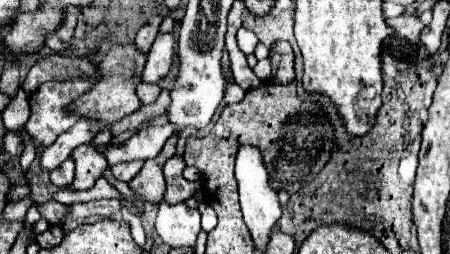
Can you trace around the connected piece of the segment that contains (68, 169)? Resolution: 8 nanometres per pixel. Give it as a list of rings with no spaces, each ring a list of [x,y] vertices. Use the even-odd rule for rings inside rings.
[[[66,159],[56,171],[50,173],[50,181],[60,187],[60,189],[66,189],[72,185],[74,181],[74,161],[72,159]]]

